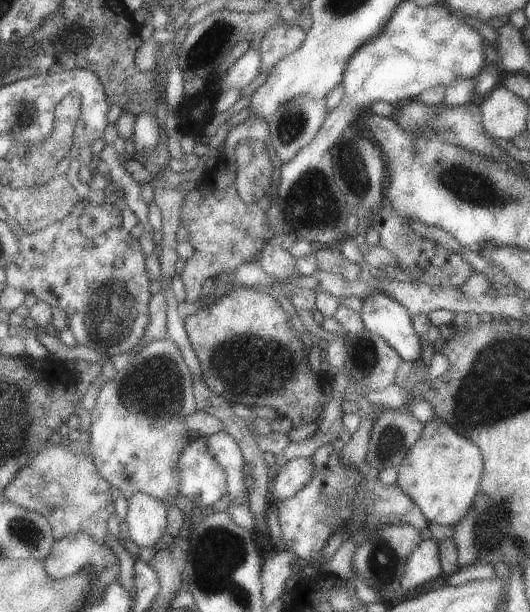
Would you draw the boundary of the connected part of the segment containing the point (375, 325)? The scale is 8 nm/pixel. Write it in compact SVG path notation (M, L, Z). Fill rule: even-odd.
M380 292L362 300L361 319L370 334L381 336L401 356L402 362L422 358L422 342L412 326L411 312L404 305Z

